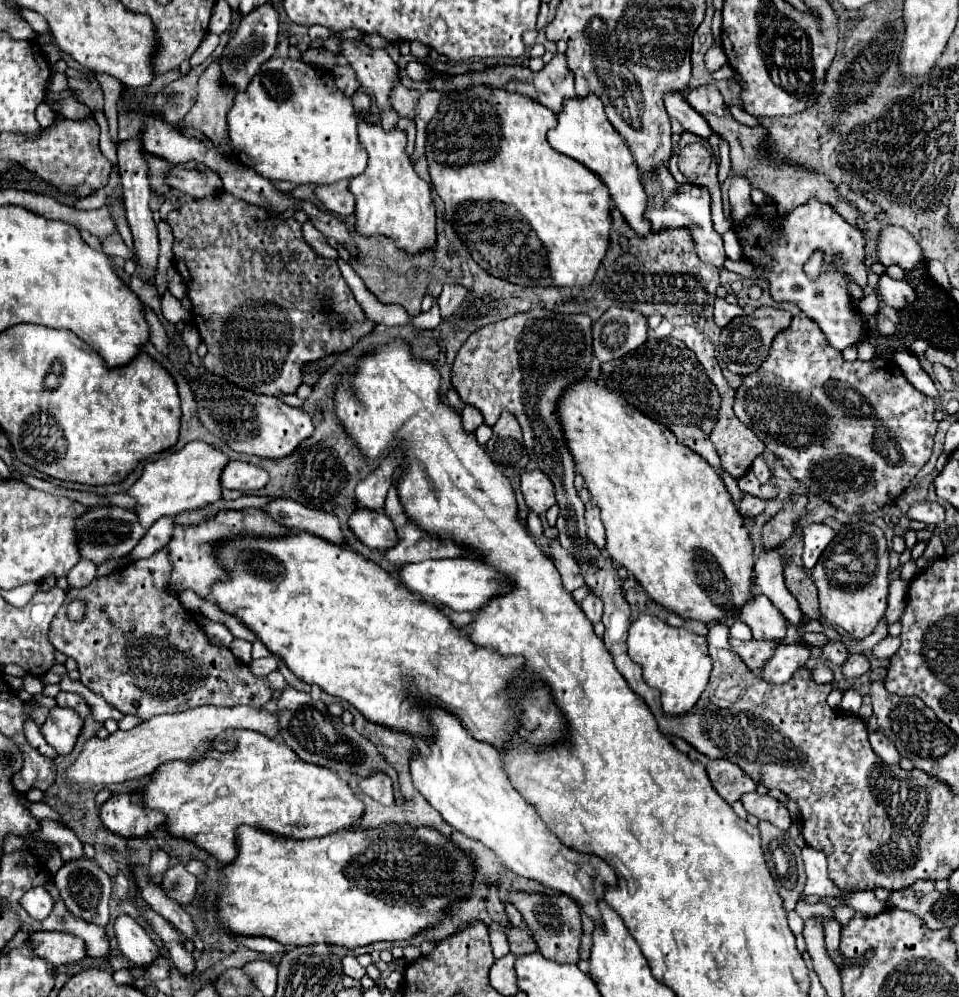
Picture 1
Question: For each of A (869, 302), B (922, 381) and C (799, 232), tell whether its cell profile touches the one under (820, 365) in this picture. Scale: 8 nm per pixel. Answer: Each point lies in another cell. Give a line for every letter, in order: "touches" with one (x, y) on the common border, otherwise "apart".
A: apart
B: touches (916, 388)
C: touches (822, 331)

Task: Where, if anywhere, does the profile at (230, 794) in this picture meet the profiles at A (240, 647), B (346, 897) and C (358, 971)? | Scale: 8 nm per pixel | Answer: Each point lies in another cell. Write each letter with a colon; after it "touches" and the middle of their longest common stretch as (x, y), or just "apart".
A: apart
B: touches (279, 835)
C: apart

